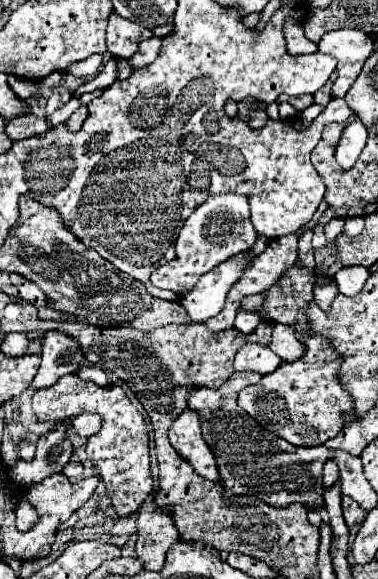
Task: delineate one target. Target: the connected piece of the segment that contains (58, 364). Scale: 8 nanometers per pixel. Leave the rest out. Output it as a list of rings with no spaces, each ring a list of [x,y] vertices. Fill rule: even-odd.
[[[57,331],[47,333],[43,341],[43,351],[41,351],[41,365],[33,379],[35,391],[55,385],[59,377],[67,373],[75,373],[81,361],[83,361],[83,353],[71,337]]]

